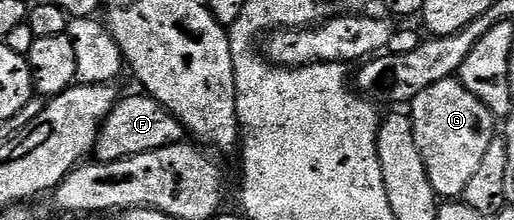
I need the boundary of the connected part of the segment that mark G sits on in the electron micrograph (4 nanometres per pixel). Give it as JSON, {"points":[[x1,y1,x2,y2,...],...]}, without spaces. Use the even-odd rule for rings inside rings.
{"points":[[457,78,436,82,436,86,428,86,428,90,416,94,414,101,408,105,408,115,412,122,416,146,420,146,420,158,424,158,424,166,428,170,428,182,432,182,432,190,439,198,461,197,464,186,468,186,468,182,480,167,480,158,484,158,488,146,496,138,496,117,490,113,488,106,484,106,484,102,480,102,480,98,476,98,476,94,472,94,472,90,468,90]]}

